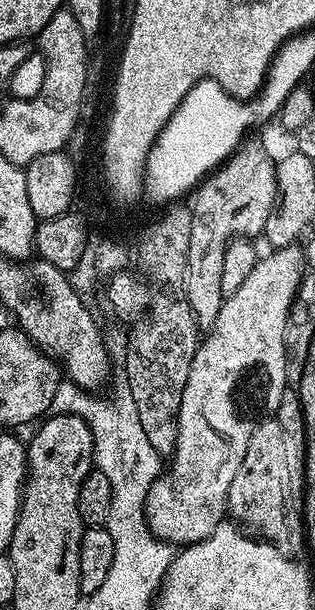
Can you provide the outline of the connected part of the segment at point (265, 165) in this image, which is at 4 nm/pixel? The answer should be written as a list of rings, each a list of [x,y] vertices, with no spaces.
[[[250,139],[239,144],[239,147],[228,156],[226,162],[216,167],[200,182],[194,192],[195,199],[191,201],[190,243],[187,254],[187,270],[183,277],[183,282],[185,281],[183,297],[190,305],[195,324],[203,331],[210,330],[216,323],[217,313],[220,312],[220,306],[225,298],[221,293],[221,276],[224,253],[227,251],[229,243],[238,238],[253,239],[260,236],[264,225],[268,223],[268,217],[273,214],[278,200],[276,164],[273,159],[271,163],[266,149],[257,140]]]

